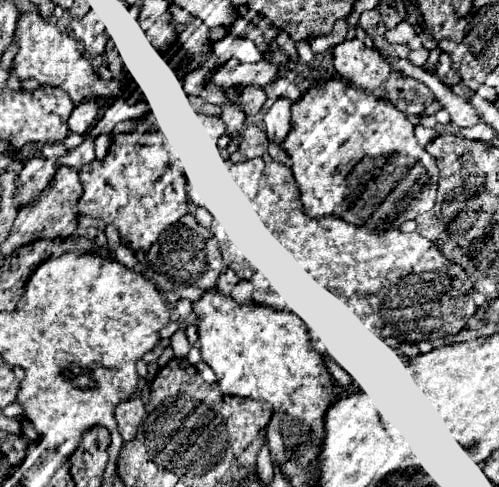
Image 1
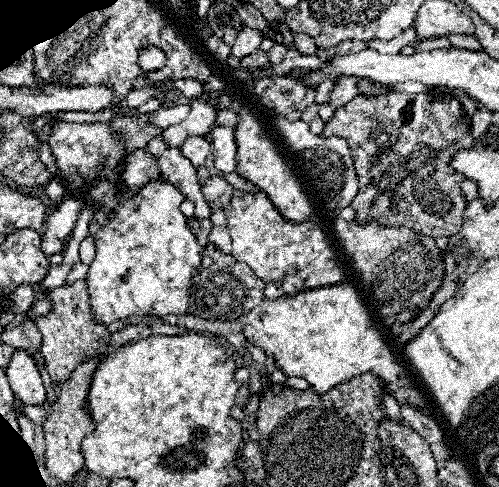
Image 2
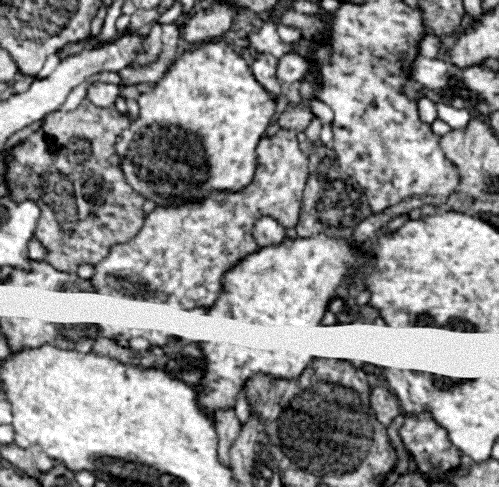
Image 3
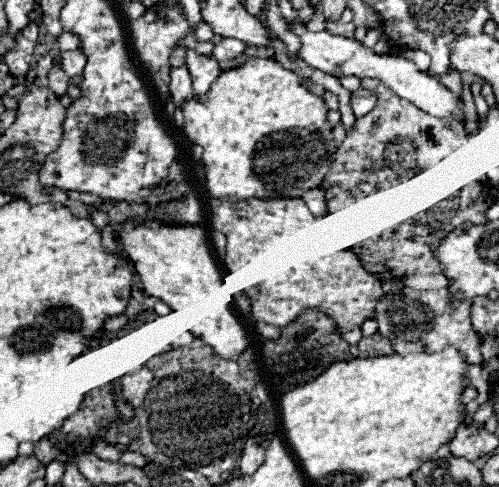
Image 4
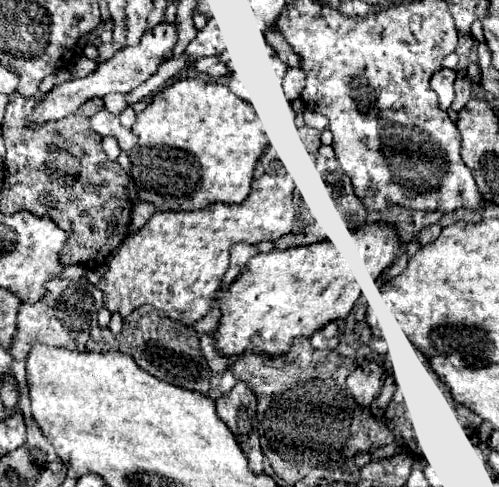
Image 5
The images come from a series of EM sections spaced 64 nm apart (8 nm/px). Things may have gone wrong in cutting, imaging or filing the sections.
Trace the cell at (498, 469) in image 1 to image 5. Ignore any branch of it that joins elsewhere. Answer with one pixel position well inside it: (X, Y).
(10, 435)

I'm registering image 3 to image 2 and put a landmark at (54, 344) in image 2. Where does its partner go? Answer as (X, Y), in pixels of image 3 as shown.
(497, 183)

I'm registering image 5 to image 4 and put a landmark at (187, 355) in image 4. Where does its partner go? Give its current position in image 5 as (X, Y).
(314, 362)

